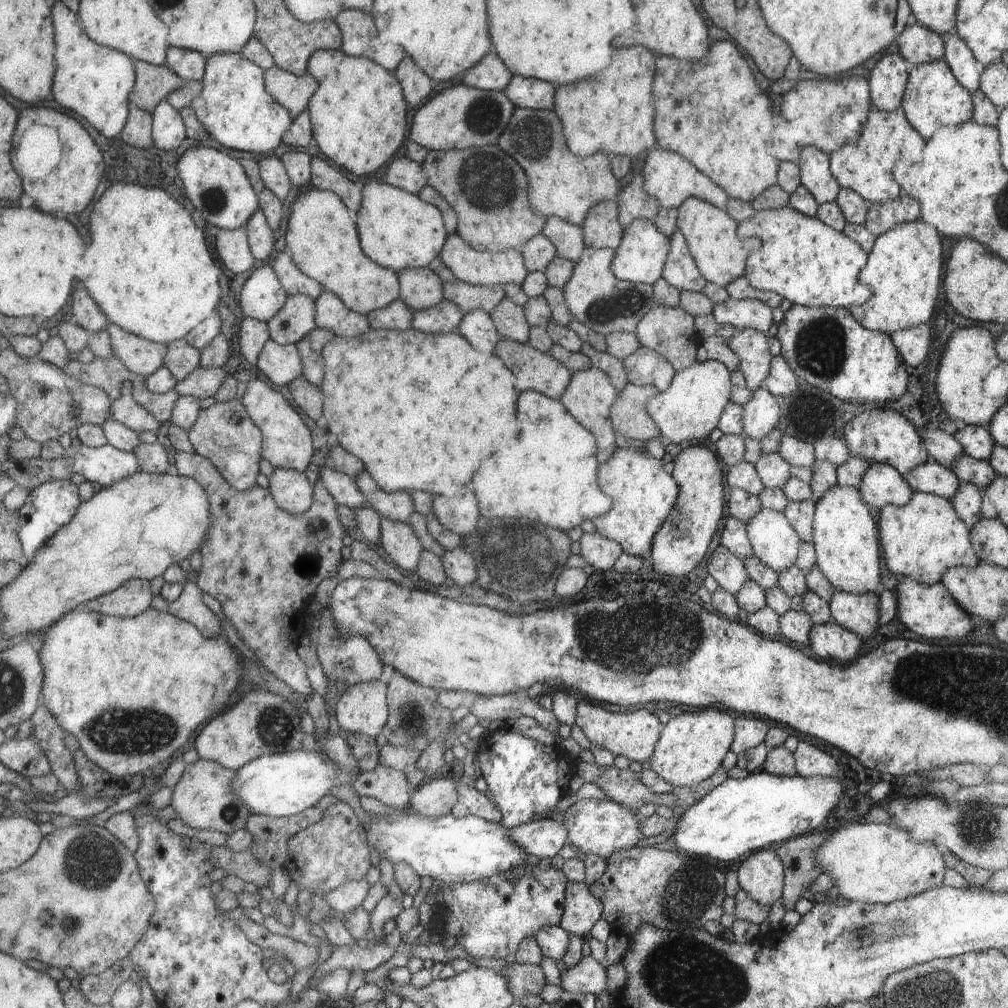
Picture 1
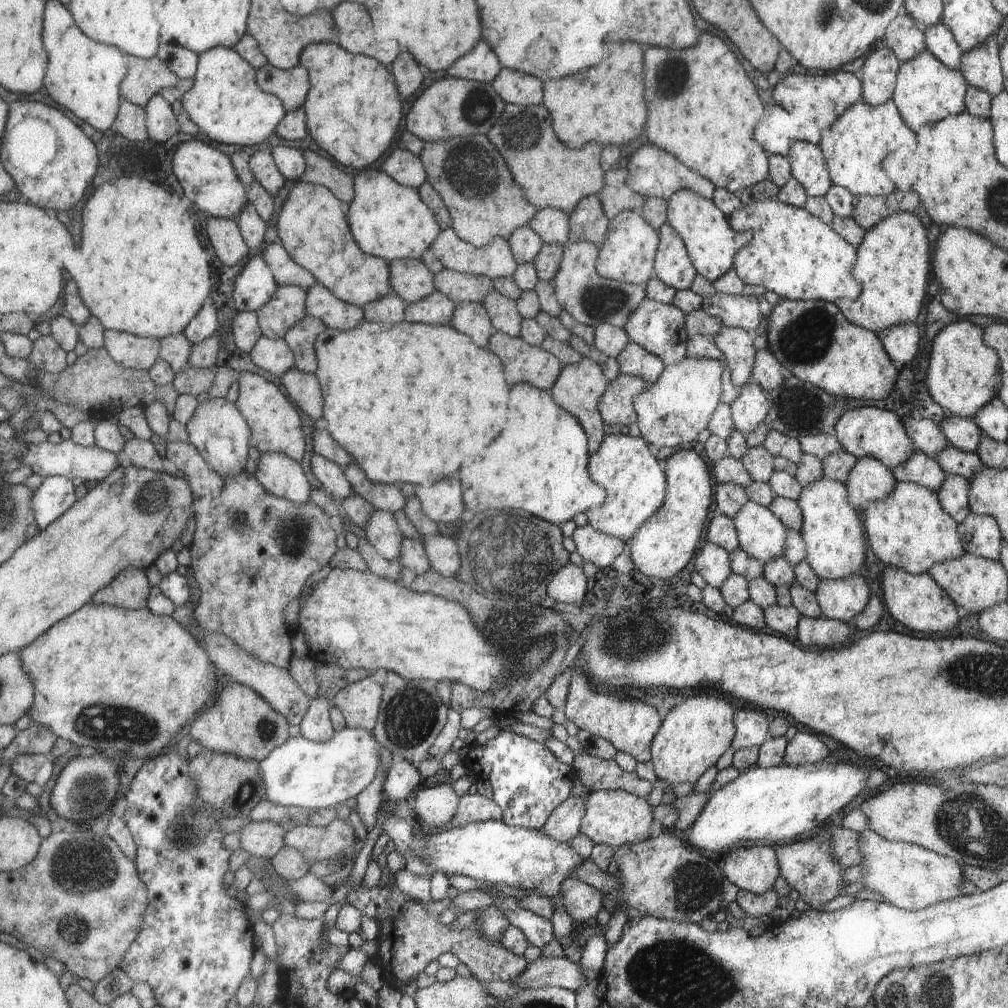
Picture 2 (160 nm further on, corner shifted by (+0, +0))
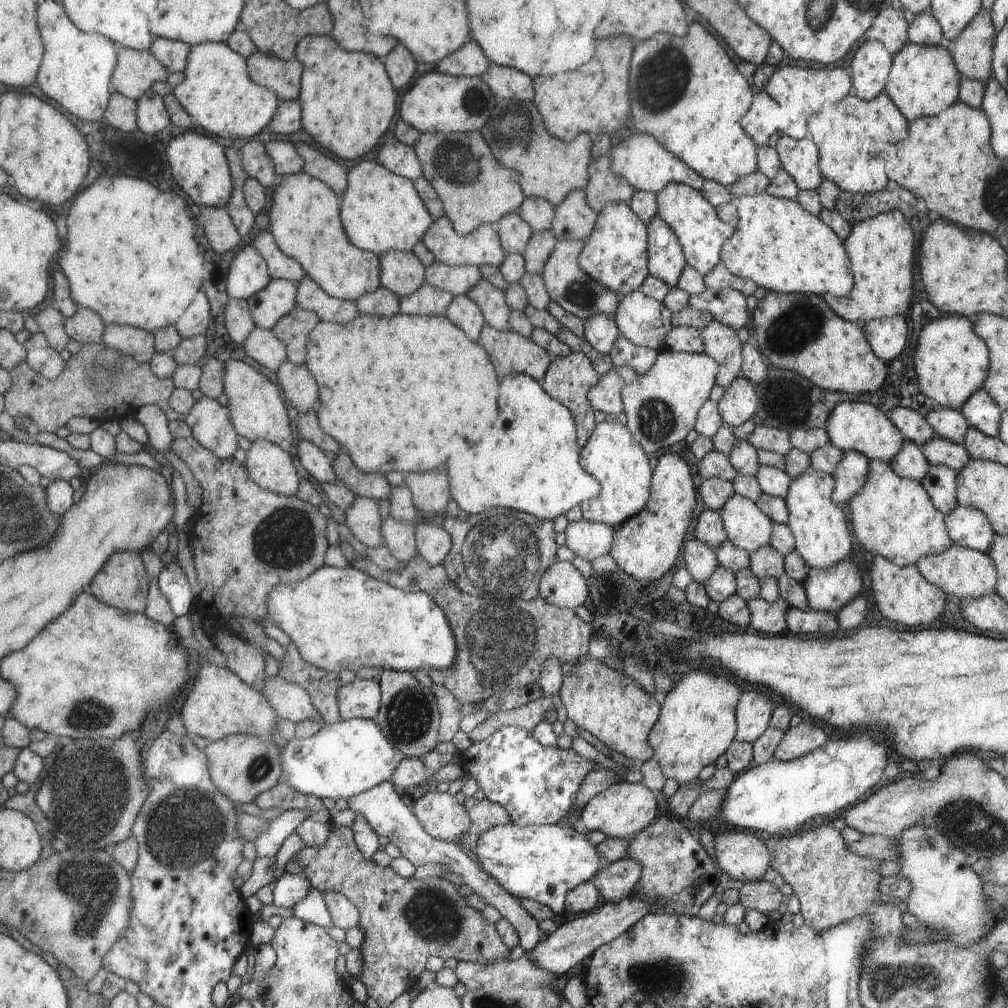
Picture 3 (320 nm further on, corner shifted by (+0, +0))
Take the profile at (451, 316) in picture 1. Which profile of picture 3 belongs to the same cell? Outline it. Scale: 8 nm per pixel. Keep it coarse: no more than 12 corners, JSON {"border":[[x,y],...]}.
{"border":[[425,282],[399,297],[399,312],[442,315],[453,292]]}

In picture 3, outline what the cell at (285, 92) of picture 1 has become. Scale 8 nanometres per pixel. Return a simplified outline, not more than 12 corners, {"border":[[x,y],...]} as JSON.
{"border":[[254,51],[250,77],[280,100],[302,92],[303,63]]}

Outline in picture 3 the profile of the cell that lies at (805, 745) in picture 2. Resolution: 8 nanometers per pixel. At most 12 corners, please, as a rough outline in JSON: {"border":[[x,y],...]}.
{"border":[[804,721],[784,733],[773,758],[788,762],[822,746],[828,736]]}

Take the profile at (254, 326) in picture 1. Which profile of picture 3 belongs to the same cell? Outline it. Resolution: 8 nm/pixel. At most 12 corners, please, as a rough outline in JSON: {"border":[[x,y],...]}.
{"border":[[228,299],[225,327],[230,338],[244,344],[255,329],[250,304]]}

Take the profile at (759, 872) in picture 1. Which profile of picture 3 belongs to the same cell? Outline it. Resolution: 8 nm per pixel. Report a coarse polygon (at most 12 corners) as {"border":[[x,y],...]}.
{"border":[[727,829],[716,862],[734,880],[757,881],[771,866],[764,837]]}

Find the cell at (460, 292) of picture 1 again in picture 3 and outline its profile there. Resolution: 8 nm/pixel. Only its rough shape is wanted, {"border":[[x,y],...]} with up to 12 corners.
{"border":[[436,261],[426,268],[426,282],[466,295],[482,278],[474,265]]}

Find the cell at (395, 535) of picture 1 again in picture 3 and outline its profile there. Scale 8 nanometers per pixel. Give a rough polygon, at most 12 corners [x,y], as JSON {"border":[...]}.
{"border":[[356,497],[345,524],[367,547],[383,546],[376,499]]}

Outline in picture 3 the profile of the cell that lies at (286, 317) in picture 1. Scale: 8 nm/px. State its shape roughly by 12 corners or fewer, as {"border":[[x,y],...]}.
{"border":[[271,279],[246,300],[255,326],[270,329],[298,306],[298,284]]}

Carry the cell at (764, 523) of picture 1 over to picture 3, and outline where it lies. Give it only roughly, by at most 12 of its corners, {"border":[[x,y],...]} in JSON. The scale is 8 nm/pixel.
{"border":[[734,494],[719,513],[727,540],[751,553],[769,544],[774,523]]}

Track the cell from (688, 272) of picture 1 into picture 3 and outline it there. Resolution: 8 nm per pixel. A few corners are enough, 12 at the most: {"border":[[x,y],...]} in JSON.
{"border":[[647,224],[650,276],[676,287],[686,255],[675,231]]}

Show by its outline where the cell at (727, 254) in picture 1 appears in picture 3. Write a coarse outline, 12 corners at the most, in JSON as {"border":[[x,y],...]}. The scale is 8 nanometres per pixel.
{"border":[[670,183],[656,193],[687,265],[707,275],[722,261],[736,219],[718,219],[699,191]]}

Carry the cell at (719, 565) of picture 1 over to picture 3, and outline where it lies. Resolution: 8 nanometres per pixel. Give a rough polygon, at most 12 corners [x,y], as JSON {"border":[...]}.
{"border":[[696,538],[683,546],[686,570],[706,582],[720,565],[715,550]]}

